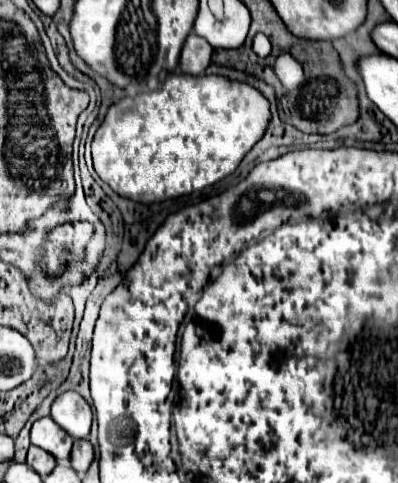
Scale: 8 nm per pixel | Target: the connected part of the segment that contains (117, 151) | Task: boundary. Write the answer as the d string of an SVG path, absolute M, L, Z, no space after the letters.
M171 74L165 86L157 92L141 94L137 98L123 98L115 102L93 140L93 166L99 178L111 186L123 198L141 204L155 204L171 198L203 190L225 176L233 174L243 156L257 144L265 134L269 122L267 98L239 82L229 82L221 76L177 76Z

